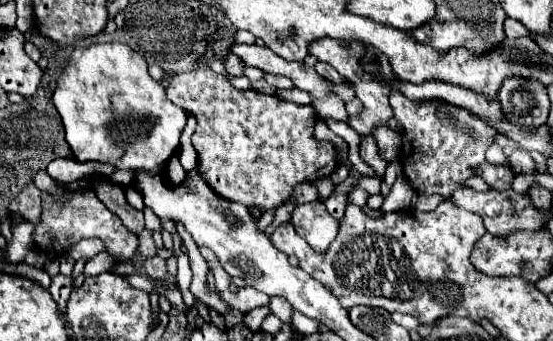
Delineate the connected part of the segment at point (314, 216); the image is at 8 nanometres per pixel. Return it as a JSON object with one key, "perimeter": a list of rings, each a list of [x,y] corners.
{"perimeter":[[[298,204],[292,212],[292,224],[316,252],[324,252],[338,232],[338,220],[324,216],[324,204]]]}

